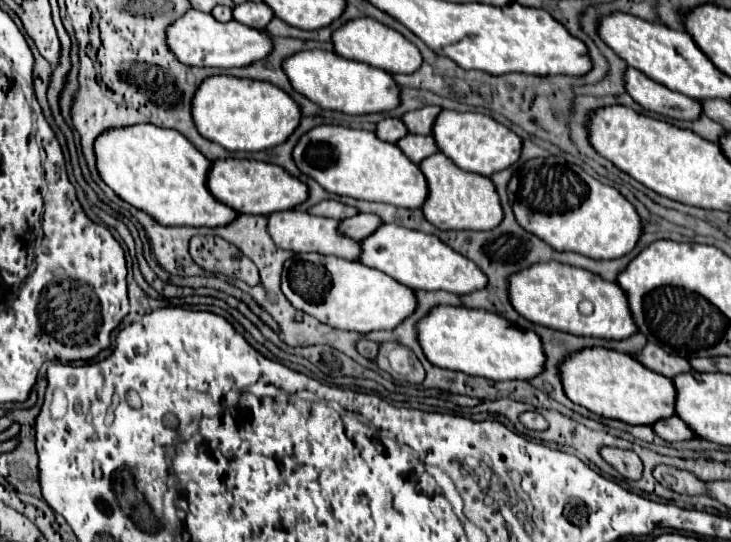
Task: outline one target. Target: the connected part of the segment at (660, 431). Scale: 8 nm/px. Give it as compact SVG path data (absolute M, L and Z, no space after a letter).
M669 416L667 420L657 420L651 430L663 438L665 442L677 442L677 440L689 440L693 438L693 432L677 418L677 416Z

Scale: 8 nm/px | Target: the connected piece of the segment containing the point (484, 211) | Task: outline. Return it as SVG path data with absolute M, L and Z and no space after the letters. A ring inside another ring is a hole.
M443 154L421 160L419 168L425 174L429 186L427 200L423 202L423 214L427 222L439 230L491 230L499 226L503 220L503 210L495 186L487 176L465 172Z

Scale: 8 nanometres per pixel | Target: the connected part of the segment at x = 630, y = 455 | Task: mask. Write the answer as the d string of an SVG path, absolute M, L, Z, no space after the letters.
M601 448L601 456L625 478L629 480L639 480L643 476L643 464L639 456L631 450L619 450L619 448Z

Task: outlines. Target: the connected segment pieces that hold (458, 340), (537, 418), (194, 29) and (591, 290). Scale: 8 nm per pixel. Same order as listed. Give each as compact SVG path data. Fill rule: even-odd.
M435 306L417 322L417 338L425 358L445 370L483 376L487 380L529 380L543 370L541 340L531 330L513 326L499 314L465 306Z
M525 412L525 414L521 414L521 424L523 424L525 428L537 430L537 432L547 430L545 418L541 418L541 414L537 414L537 412ZM539 426L541 426L541 430L539 430Z
M187 10L165 30L167 48L171 54L187 66L213 66L213 68L237 68L265 58L271 52L271 38L265 30L253 30L235 20L221 24L211 14L199 10Z
M559 262L533 264L531 268L523 268L523 272L515 272L515 276L507 278L507 294L511 306L525 320L545 328L569 332L575 336L595 336L607 340L625 340L637 332L625 292L615 282L607 282L583 268ZM581 300L593 302L593 314L583 316L579 312Z

